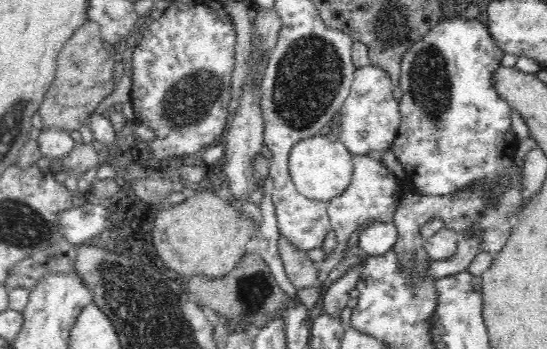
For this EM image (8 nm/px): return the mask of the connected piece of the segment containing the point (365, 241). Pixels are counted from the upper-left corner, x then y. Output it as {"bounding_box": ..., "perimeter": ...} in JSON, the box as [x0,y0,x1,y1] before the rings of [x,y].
{"bounding_box":[358,222,398,255],"perimeter":[[[373,222],[360,231],[358,247],[365,255],[383,255],[396,244],[397,238],[398,231],[394,222]]]}

